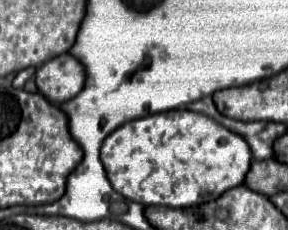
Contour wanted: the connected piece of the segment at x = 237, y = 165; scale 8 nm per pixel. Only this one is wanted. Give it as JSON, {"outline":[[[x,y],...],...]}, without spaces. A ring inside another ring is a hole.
{"outline":[[[173,109],[121,125],[103,141],[101,161],[113,189],[123,197],[141,205],[193,207],[243,185],[253,151],[239,133],[215,123],[215,119],[189,109]]]}

